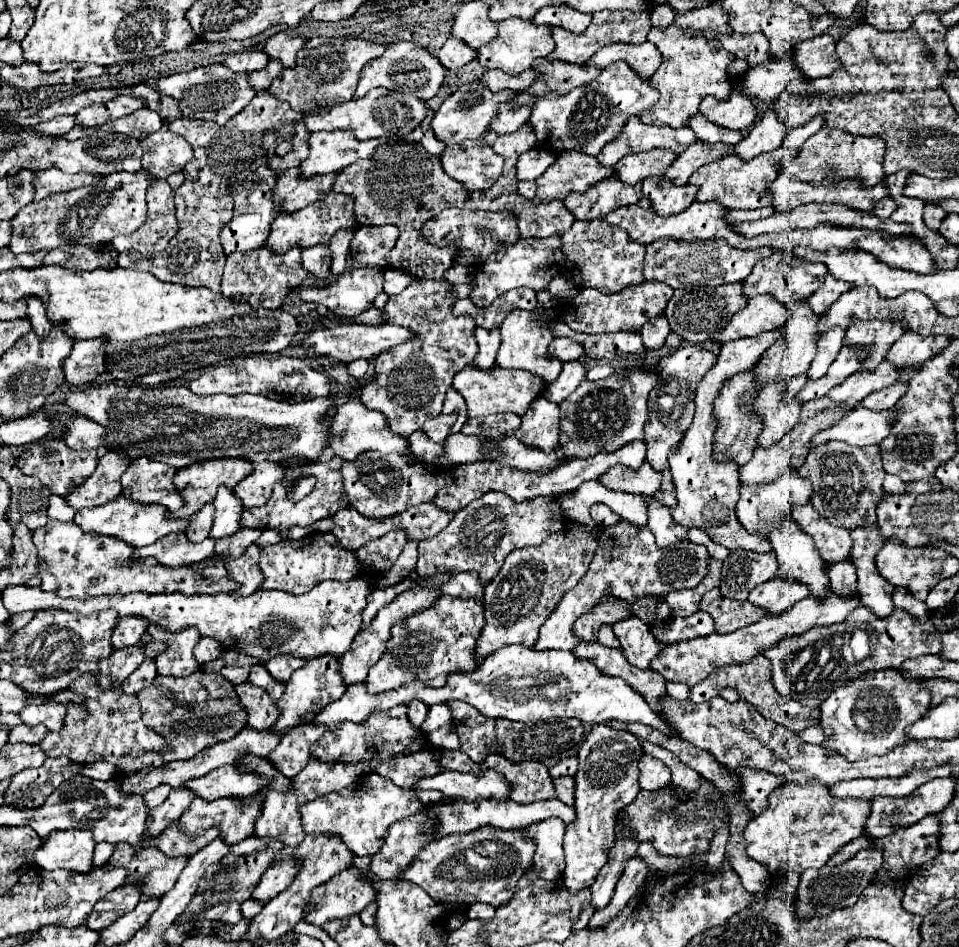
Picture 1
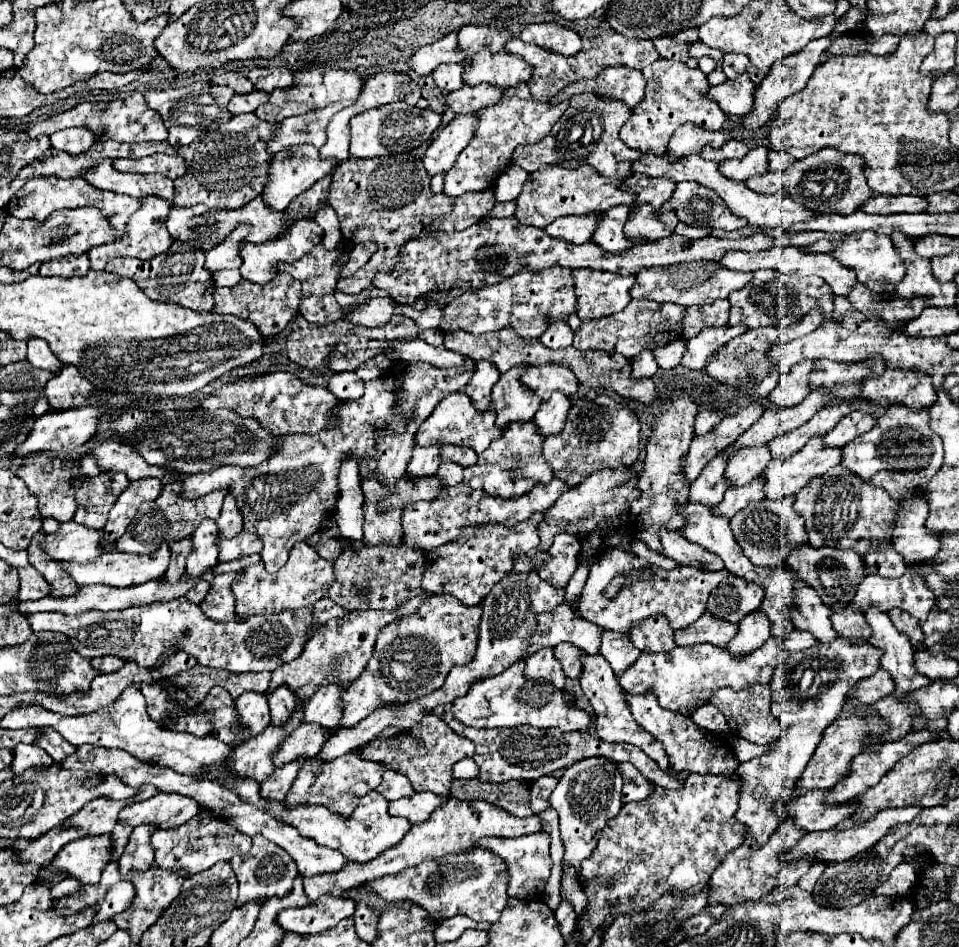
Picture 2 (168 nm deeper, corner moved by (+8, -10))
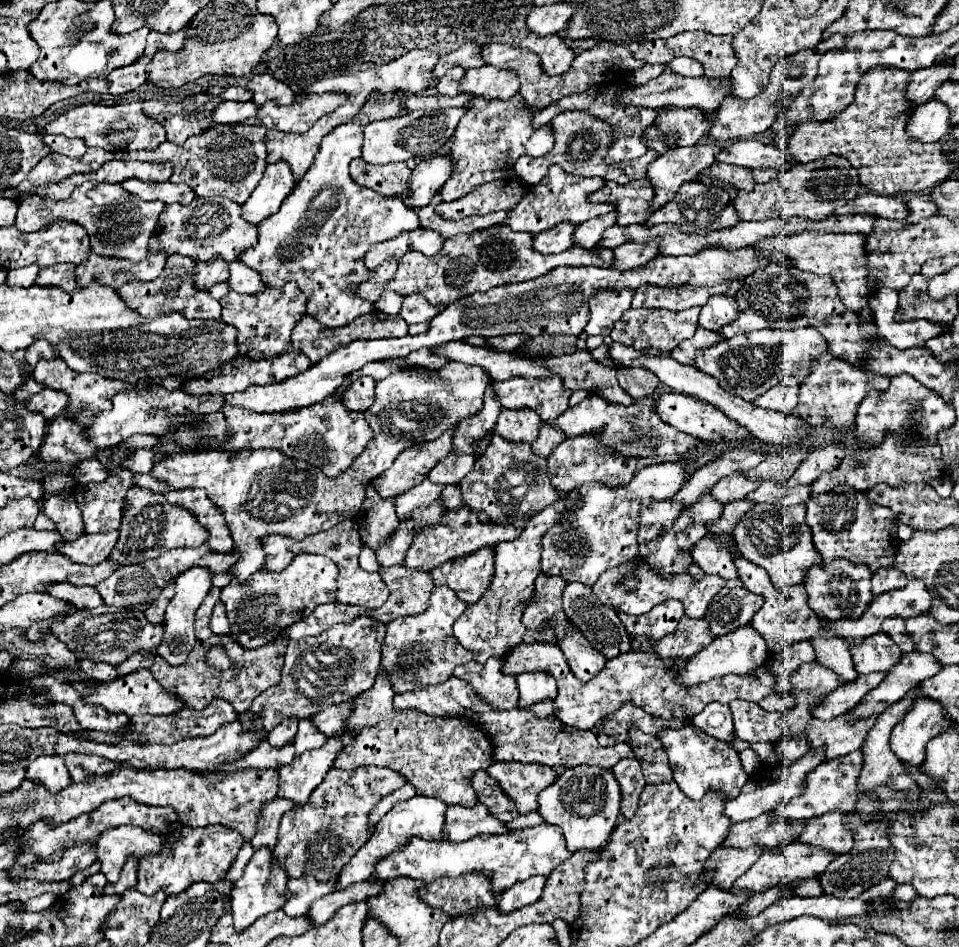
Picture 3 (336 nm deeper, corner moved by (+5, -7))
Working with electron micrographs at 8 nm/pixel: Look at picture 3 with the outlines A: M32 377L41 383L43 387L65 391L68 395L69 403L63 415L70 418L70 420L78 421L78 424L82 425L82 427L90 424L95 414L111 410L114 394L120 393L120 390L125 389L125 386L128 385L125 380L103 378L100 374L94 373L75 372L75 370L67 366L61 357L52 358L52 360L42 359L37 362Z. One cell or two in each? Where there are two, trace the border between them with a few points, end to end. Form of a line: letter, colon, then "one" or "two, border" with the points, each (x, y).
A: one

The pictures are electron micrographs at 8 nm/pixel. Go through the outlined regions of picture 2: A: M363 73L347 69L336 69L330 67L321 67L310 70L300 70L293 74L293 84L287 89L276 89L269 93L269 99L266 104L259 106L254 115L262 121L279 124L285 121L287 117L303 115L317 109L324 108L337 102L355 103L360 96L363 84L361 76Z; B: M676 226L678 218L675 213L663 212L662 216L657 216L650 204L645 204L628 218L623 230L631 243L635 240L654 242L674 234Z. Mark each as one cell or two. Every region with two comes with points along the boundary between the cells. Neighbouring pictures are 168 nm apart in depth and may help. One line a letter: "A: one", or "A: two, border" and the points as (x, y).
A: one
B: one

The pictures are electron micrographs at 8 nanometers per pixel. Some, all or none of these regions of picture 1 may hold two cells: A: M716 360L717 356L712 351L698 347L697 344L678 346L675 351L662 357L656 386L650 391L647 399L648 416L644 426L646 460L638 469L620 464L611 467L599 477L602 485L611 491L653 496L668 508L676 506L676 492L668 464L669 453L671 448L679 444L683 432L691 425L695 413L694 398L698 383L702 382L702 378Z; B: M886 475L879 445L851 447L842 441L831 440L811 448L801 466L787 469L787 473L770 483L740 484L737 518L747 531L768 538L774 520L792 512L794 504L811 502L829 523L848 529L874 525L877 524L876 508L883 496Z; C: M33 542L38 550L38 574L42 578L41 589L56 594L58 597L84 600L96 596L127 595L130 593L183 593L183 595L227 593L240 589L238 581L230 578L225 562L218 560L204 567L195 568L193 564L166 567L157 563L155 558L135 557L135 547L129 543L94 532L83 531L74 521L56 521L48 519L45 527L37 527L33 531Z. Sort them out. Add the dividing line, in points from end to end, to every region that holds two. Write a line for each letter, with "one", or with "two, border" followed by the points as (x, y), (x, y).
A: two, border (645, 462), (647, 461), (661, 475), (659, 489), (653, 496)
B: two, border (796, 467), (810, 482), (809, 501)
C: one

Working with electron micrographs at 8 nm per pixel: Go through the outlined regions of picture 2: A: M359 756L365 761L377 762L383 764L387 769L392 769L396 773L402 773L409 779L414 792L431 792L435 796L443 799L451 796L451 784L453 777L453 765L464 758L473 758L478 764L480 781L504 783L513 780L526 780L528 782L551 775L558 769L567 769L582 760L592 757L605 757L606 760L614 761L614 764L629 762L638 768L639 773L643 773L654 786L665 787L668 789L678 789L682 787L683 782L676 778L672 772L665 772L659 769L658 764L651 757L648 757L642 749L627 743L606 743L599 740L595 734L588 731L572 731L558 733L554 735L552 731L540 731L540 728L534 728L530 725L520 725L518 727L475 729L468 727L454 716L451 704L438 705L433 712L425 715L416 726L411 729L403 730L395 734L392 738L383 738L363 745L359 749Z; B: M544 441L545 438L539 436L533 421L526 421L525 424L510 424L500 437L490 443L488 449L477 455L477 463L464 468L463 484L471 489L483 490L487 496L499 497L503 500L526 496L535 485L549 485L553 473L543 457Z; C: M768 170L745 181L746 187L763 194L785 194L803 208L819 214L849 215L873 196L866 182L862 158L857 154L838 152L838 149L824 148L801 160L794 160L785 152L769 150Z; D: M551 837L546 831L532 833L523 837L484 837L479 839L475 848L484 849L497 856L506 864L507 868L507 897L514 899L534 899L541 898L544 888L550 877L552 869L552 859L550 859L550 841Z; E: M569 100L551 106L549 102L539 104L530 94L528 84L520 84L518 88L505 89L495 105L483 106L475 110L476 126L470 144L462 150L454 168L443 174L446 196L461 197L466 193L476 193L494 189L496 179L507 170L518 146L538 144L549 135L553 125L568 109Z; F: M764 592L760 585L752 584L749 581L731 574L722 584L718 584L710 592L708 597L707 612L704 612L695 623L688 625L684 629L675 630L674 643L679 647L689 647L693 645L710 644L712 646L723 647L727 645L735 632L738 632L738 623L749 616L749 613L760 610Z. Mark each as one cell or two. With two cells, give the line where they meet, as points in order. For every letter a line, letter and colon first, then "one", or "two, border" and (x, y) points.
A: two, border (432, 713), (454, 731), (473, 742), (473, 757)
B: one
C: two, border (795, 162), (782, 172), (771, 172), (769, 169)
D: one
E: one
F: two, border (707, 613), (722, 618), (737, 624)

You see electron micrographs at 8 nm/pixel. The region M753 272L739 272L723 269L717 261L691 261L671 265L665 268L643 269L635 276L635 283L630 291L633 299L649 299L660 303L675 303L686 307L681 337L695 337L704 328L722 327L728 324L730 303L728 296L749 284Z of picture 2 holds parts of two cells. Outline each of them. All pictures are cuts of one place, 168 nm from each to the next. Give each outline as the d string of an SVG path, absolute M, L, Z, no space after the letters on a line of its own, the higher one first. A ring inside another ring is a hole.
M691 261L671 265L665 268L643 269L635 276L635 283L630 291L633 299L649 299L660 303L675 303L683 307L712 304L716 300L728 299L730 293L745 288L753 272L739 272L723 269L717 261Z
M728 299L716 300L712 304L694 305L686 310L681 337L695 337L704 328L722 327L728 324L730 303Z

